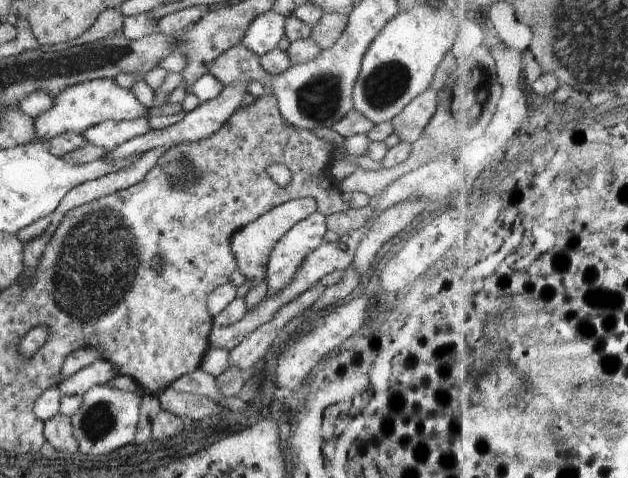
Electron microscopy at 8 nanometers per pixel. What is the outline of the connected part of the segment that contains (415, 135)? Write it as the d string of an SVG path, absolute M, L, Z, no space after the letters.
M434 86L424 90L420 96L416 96L392 122L379 124L368 132L367 137L371 142L385 142L396 132L400 142L413 145L424 132L424 128L430 122L438 108L437 89Z

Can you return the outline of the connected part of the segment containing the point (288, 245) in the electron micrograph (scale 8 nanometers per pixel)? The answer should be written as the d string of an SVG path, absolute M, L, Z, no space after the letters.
M316 211L278 240L266 263L266 296L274 296L288 286L304 258L324 244L326 231L326 217Z

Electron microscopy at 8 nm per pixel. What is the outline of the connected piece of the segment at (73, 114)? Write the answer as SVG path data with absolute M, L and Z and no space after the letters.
M88 80L82 84L74 84L64 88L52 101L52 108L48 108L42 116L38 116L34 122L36 134L42 140L50 140L56 135L72 132L84 134L84 130L104 121L133 121L144 119L148 108L138 102L138 98L130 92L130 89L118 86L114 80Z

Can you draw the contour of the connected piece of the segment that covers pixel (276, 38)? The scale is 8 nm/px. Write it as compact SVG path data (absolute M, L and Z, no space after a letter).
M271 10L265 12L252 20L239 44L244 44L250 52L260 57L278 46L284 36L284 24L286 16Z

